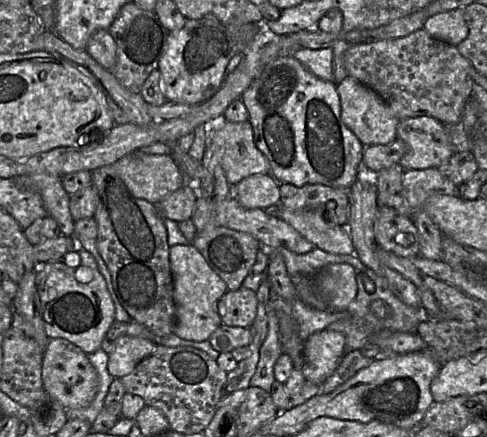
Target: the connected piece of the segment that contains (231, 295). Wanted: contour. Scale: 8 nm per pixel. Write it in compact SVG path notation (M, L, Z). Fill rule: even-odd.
M244 287L228 290L219 305L220 319L226 326L250 328L256 313L256 293Z

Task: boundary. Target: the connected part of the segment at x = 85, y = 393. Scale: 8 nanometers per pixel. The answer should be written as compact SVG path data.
M64 338L49 339L43 353L41 379L46 394L65 409L86 407L94 399L99 388L97 372L87 354Z

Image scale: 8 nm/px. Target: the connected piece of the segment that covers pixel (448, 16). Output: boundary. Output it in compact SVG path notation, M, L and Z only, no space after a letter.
M461 9L442 12L430 17L423 30L440 41L457 46L468 36L469 29Z

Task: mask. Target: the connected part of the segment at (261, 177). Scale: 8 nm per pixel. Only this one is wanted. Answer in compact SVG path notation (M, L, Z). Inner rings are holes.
M254 174L233 187L238 203L247 209L265 209L280 203L279 183L271 174Z

